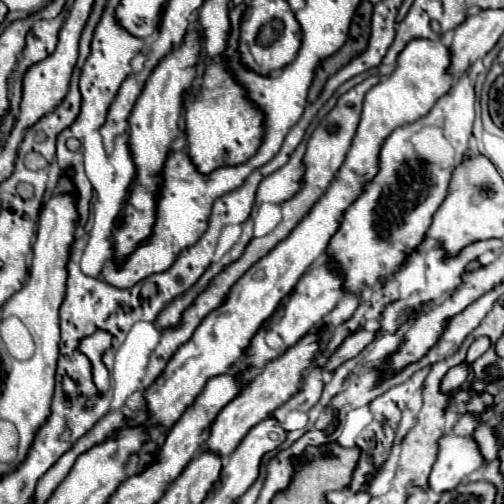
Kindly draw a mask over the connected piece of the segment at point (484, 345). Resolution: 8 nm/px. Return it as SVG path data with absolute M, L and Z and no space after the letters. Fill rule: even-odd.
M481 336L481 338L477 338L473 344L471 344L471 348L469 348L469 352L467 352L467 362L471 364L473 360L477 360L483 352L487 352L491 348L491 340L487 338L487 336Z

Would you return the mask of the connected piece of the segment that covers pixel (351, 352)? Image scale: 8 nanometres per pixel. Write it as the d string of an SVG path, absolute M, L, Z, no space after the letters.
M361 330L361 332L355 332L353 336L349 336L349 338L339 346L337 354L333 354L333 356L327 360L325 368L327 368L327 370L335 370L335 368L339 368L345 360L355 358L367 344L371 344L371 342L375 340L375 334L377 334L377 330L373 330L373 332Z

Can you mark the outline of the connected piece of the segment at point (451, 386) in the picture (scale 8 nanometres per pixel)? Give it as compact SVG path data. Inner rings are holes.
M461 364L461 366L455 366L447 372L447 376L443 378L443 384L441 384L441 390L455 390L463 384L463 380L467 378L467 368Z

